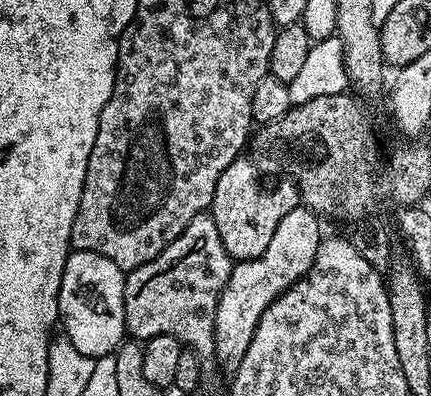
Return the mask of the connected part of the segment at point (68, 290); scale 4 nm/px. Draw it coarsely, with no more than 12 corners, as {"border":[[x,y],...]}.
{"border":[[71,250],[58,294],[65,338],[94,360],[126,335],[126,275]]}

